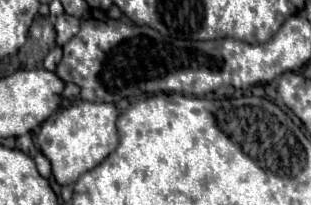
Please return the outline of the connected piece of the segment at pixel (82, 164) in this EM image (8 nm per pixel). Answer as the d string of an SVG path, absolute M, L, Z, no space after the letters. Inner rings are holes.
M75 101L73 105L53 113L35 135L39 151L49 159L53 177L59 185L73 185L85 171L97 167L113 147L117 147L117 109L111 103Z

